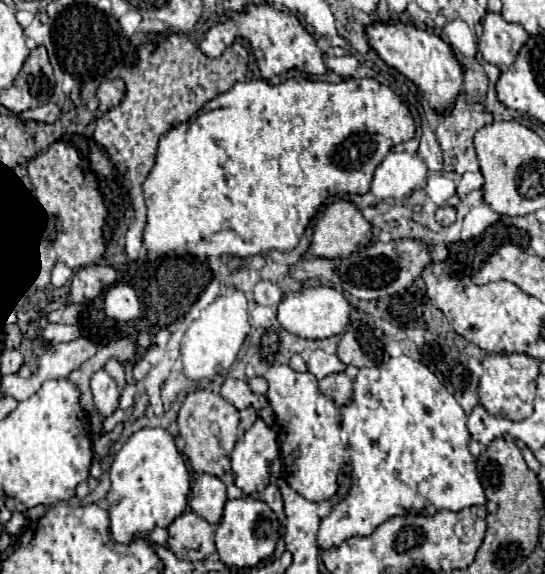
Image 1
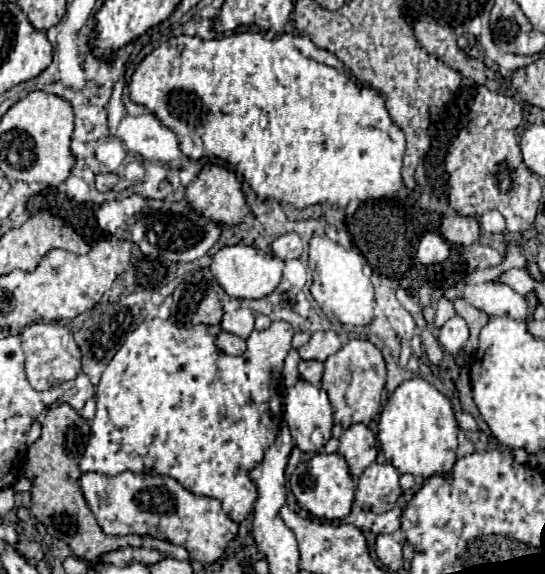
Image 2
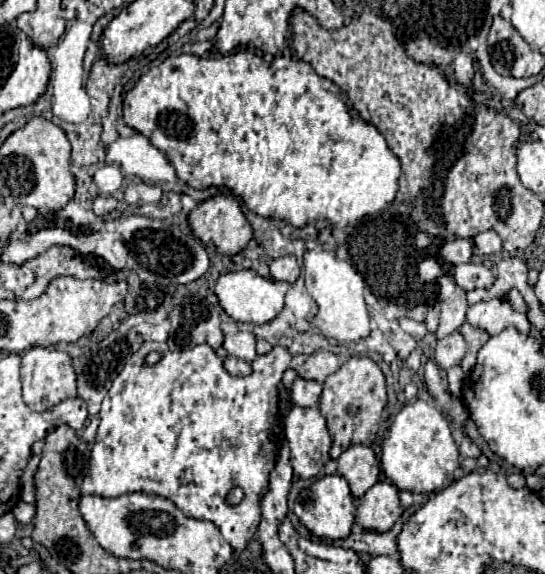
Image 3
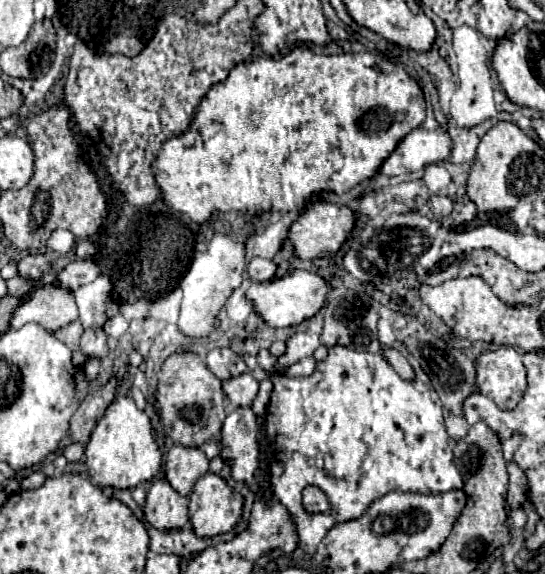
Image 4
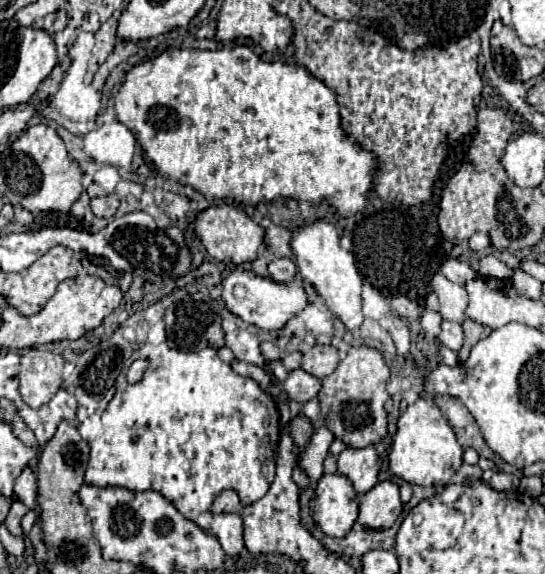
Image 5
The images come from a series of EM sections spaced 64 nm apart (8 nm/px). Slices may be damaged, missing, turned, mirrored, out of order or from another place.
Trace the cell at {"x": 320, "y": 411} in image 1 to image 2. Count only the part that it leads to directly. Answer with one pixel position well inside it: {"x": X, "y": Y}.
{"x": 170, "y": 404}

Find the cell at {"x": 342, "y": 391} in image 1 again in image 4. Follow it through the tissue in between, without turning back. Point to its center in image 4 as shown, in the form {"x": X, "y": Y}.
{"x": 305, "y": 368}

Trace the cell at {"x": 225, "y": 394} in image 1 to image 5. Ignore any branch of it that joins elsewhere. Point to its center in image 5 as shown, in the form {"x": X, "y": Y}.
{"x": 321, "y": 361}

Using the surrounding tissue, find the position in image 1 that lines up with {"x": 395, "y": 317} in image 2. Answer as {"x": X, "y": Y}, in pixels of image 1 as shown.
{"x": 164, "y": 366}

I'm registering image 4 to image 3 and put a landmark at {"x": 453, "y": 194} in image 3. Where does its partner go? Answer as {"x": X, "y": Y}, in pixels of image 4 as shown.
{"x": 91, "y": 194}

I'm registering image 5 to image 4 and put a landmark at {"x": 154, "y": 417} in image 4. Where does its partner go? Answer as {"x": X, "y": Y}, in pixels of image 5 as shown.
{"x": 390, "y": 417}

